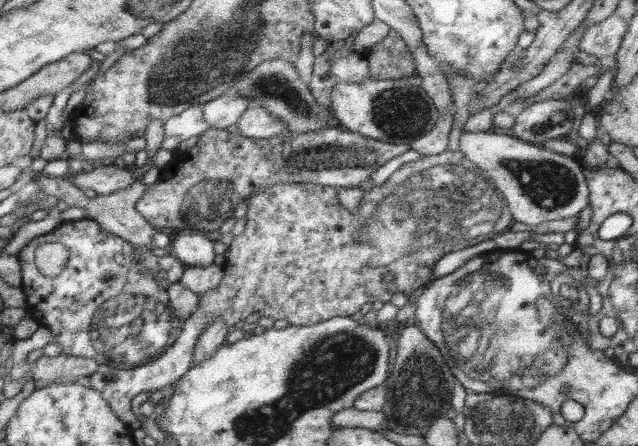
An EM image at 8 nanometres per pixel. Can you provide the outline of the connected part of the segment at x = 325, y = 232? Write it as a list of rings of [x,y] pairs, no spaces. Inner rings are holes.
[[[447,150],[439,155],[424,155],[424,157],[419,160],[404,163],[394,171],[392,176],[390,176],[384,184],[379,186],[375,185],[371,190],[364,192],[361,203],[359,204],[358,213],[351,213],[339,203],[339,200],[337,199],[337,190],[333,186],[317,185],[311,182],[291,182],[267,186],[266,188],[263,188],[263,191],[259,192],[259,194],[251,196],[246,214],[247,223],[244,231],[236,235],[231,245],[229,245],[227,251],[229,257],[227,257],[226,262],[223,264],[224,277],[221,284],[219,284],[216,289],[207,291],[200,296],[200,302],[197,305],[197,308],[189,318],[185,319],[183,331],[181,331],[179,338],[177,338],[171,347],[168,347],[166,351],[161,353],[158,359],[155,357],[153,361],[145,363],[144,358],[140,357],[134,366],[124,366],[118,361],[111,361],[103,364],[98,363],[89,357],[75,357],[74,355],[65,355],[63,353],[57,357],[49,357],[43,354],[36,362],[31,364],[31,374],[35,381],[35,388],[45,388],[45,386],[49,384],[82,384],[84,387],[99,391],[103,399],[109,404],[109,407],[115,412],[115,415],[118,415],[118,418],[122,419],[127,427],[130,427],[133,430],[141,428],[141,420],[137,418],[137,415],[129,411],[129,409],[131,409],[130,405],[133,398],[143,392],[156,392],[157,390],[163,389],[167,390],[171,384],[175,384],[179,381],[181,376],[190,368],[190,365],[193,364],[192,351],[194,350],[195,342],[199,335],[205,331],[205,327],[207,327],[209,323],[213,325],[215,322],[221,322],[225,323],[228,328],[234,329],[235,325],[240,321],[245,321],[245,319],[253,313],[259,313],[262,317],[270,317],[274,320],[287,320],[291,326],[307,326],[309,324],[317,324],[324,320],[335,318],[336,316],[351,317],[355,313],[360,312],[360,309],[364,304],[374,300],[389,302],[391,296],[398,292],[414,297],[422,290],[422,288],[434,280],[433,268],[437,261],[444,255],[460,251],[460,249],[472,247],[472,245],[477,245],[483,241],[492,240],[493,237],[499,235],[501,232],[509,230],[513,223],[515,223],[505,196],[488,178],[488,173],[480,170],[459,150],[455,152]],[[387,271],[391,271],[391,273],[395,275],[395,278],[389,283],[383,283],[381,279],[383,279],[383,275],[385,275]]]

